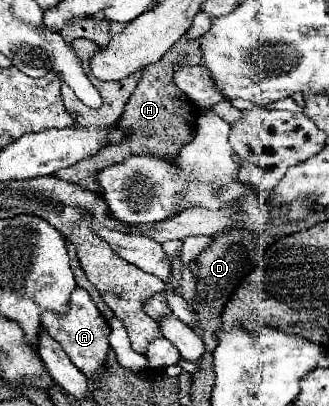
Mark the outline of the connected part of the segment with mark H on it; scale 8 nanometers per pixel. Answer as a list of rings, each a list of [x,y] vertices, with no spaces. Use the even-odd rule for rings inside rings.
[[[183,35],[159,61],[147,65],[143,69],[141,81],[135,87],[133,95],[129,97],[123,115],[117,119],[117,129],[123,133],[121,141],[113,143],[105,143],[95,155],[77,161],[77,165],[59,169],[53,173],[53,177],[81,185],[83,189],[95,191],[95,193],[103,193],[97,175],[99,171],[103,171],[105,167],[111,167],[115,163],[123,163],[125,159],[133,157],[133,155],[159,155],[161,159],[167,161],[175,161],[181,153],[181,149],[195,139],[195,123],[197,117],[201,113],[201,109],[175,85],[173,75],[175,69],[181,65],[201,65],[201,43],[199,39],[189,39],[187,35]]]

